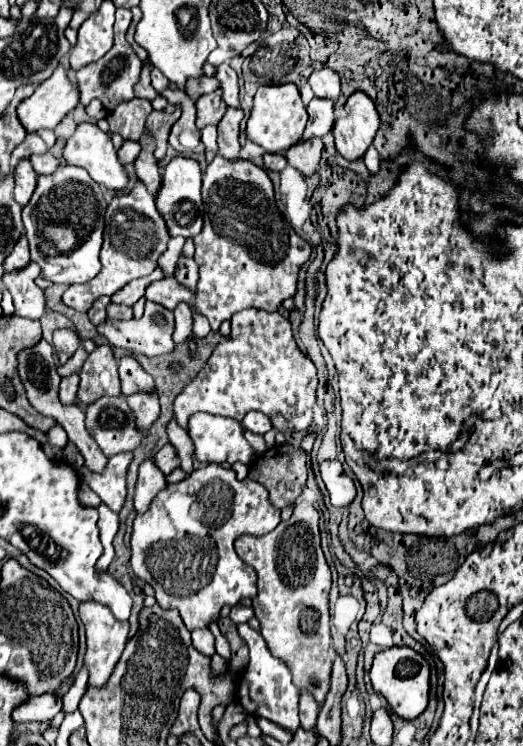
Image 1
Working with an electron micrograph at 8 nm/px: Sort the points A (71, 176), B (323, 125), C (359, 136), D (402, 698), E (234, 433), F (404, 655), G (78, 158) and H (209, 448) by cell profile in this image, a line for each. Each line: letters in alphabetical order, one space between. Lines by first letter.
A
B
C
D F
E H
G

